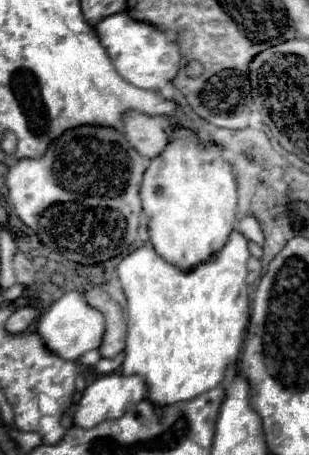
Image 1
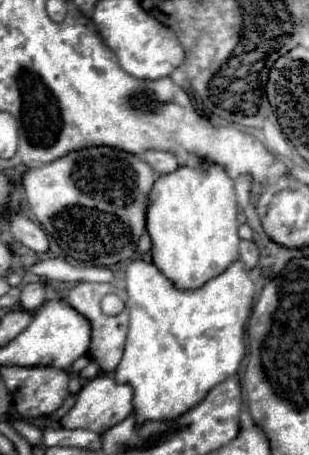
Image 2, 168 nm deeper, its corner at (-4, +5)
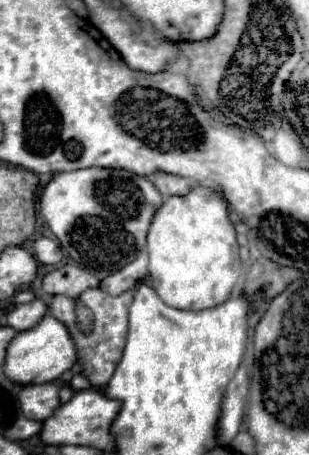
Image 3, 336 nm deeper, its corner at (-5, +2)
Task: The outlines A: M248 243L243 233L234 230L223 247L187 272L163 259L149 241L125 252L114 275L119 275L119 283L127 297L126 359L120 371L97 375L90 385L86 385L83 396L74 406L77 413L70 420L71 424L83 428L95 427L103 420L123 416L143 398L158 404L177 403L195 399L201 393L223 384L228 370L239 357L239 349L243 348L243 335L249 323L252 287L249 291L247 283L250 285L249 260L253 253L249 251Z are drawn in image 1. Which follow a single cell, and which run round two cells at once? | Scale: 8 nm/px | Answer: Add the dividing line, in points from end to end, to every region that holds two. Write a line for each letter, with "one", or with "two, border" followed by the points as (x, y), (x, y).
A: two, border (120, 371), (125, 374), (139, 374), (146, 382), (147, 397)

